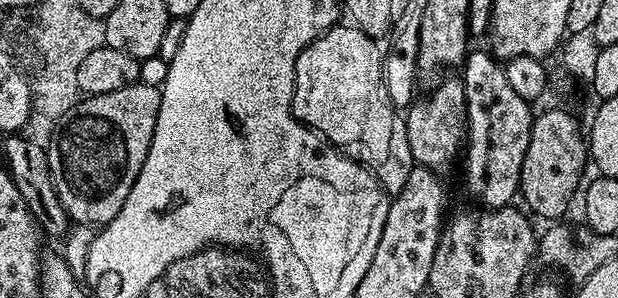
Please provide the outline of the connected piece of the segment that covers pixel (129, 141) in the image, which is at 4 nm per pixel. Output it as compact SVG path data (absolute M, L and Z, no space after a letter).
M137 82L122 86L122 90L110 90L110 94L84 96L55 123L51 139L46 145L49 176L61 206L73 225L103 226L116 217L118 210L122 210L126 194L130 194L130 186L134 186L142 170L142 162L146 162L146 154L154 138L154 126L158 122L159 109L160 89Z

